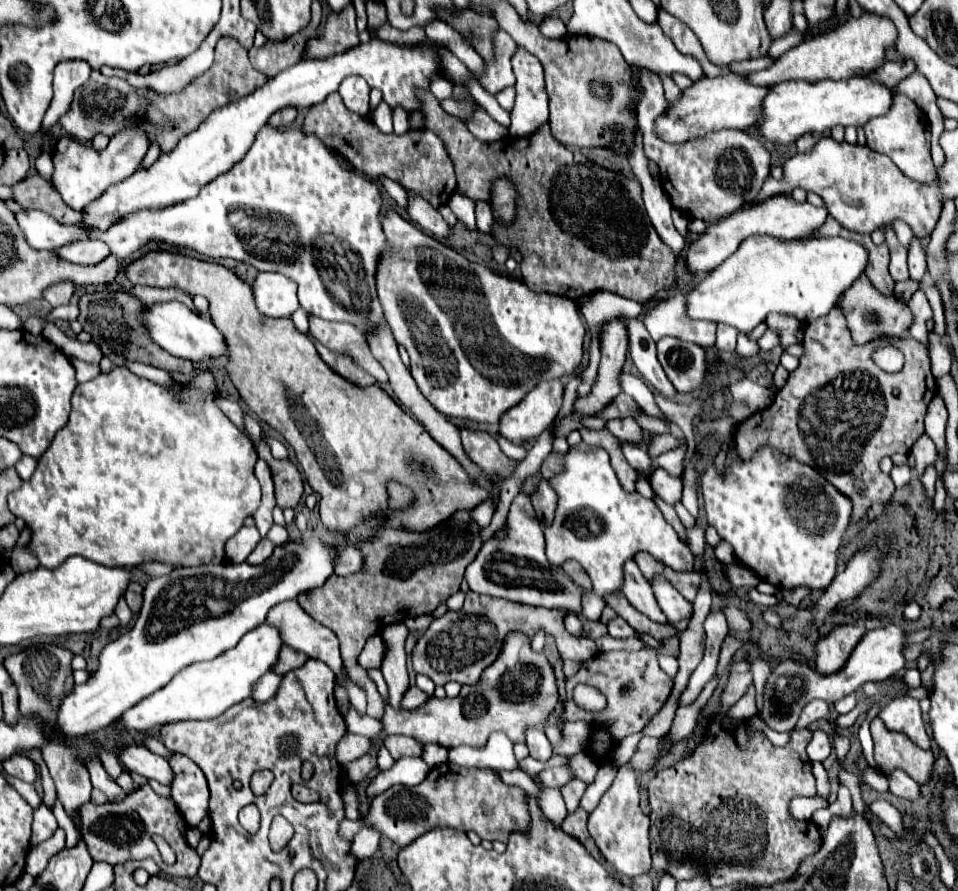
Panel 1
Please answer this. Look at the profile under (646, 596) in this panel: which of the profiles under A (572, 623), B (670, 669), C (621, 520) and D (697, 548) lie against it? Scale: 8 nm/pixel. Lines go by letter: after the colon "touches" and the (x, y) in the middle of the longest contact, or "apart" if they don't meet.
A: apart
B: apart
C: touches (622, 573)
D: apart

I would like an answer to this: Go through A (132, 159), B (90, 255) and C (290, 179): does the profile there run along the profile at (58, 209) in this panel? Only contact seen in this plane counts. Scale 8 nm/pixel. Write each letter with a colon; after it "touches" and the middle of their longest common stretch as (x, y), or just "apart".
A: touches (59, 195)
B: apart
C: touches (45, 212)

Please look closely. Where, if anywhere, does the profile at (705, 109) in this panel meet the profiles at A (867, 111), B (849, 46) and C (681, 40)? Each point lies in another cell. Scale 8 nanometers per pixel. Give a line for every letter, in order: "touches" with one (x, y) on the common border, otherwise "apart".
A: touches (759, 106)
B: touches (754, 85)
C: touches (714, 77)

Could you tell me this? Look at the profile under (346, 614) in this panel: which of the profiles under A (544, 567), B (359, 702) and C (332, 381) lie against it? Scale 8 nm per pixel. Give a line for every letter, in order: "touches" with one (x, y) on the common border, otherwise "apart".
A: touches (473, 559)
B: touches (363, 692)
C: touches (432, 526)

